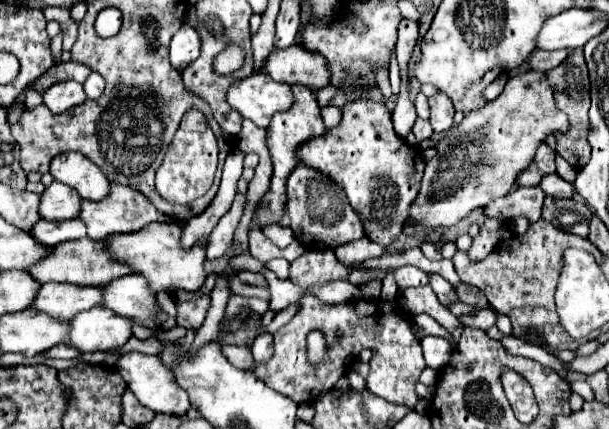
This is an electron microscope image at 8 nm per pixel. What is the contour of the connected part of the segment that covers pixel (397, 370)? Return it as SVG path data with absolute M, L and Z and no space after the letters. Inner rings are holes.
M301 298L301 310L295 318L275 332L275 352L271 360L255 364L253 374L263 380L275 392L295 400L297 404L315 400L319 392L333 388L337 380L347 372L349 362L361 352L361 348L371 348L371 374L366 378L367 388L393 404L405 404L415 408L419 396L415 394L415 382L419 380L425 360L423 350L415 334L411 332L409 316L399 310L399 304L393 302L365 302L357 304L323 304L317 298ZM311 330L321 330L329 342L329 354L317 370L305 358L305 338Z

